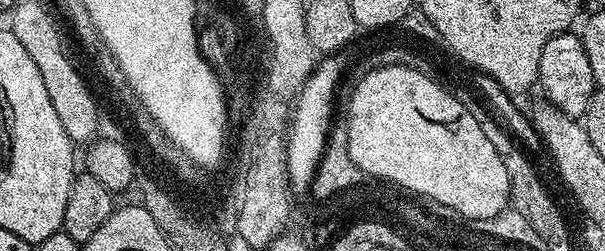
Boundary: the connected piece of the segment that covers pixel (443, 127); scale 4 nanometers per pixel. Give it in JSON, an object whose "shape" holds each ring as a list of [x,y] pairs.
{"shape":[[[409,72],[371,74],[353,96],[349,128],[349,156],[358,169],[375,177],[414,187],[429,194],[435,204],[465,218],[489,218],[502,215],[511,201],[509,172],[489,136],[471,130],[471,121],[463,122],[463,114],[455,114],[455,106],[447,106],[447,98],[431,98],[431,82],[417,80]]]}

